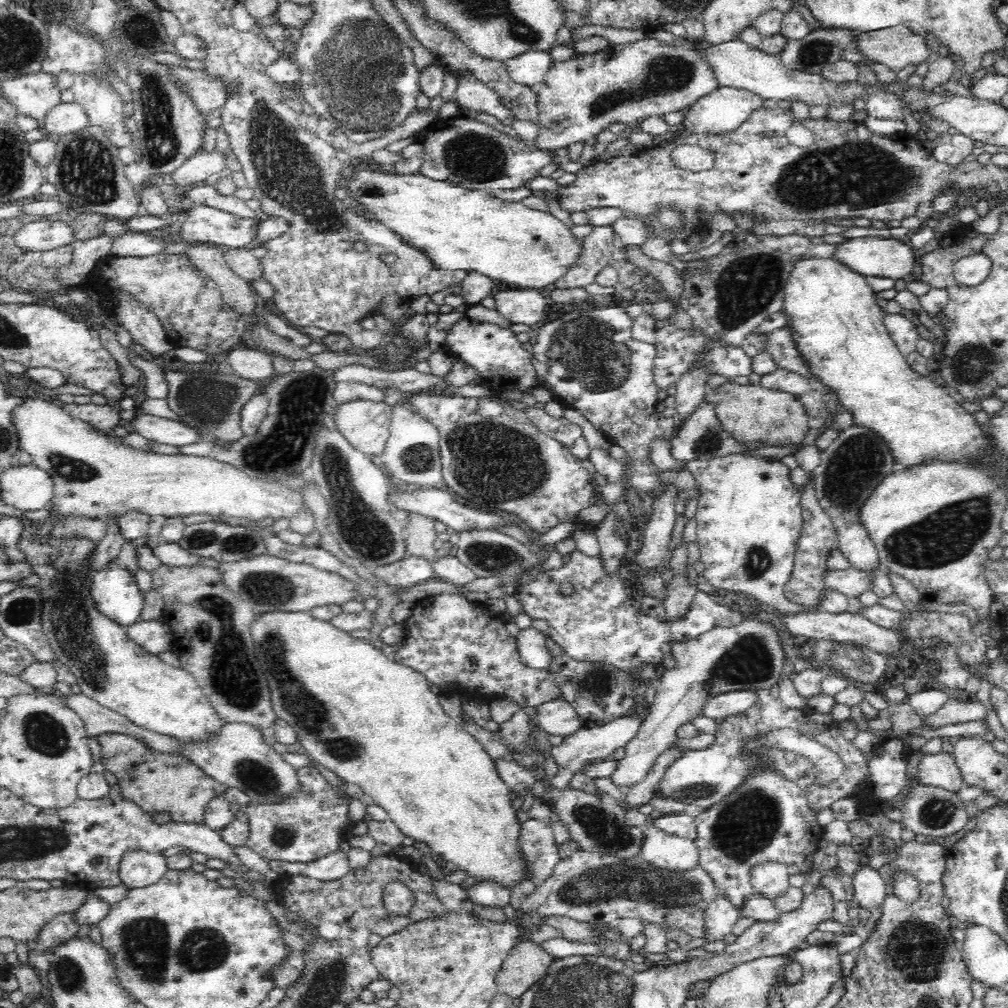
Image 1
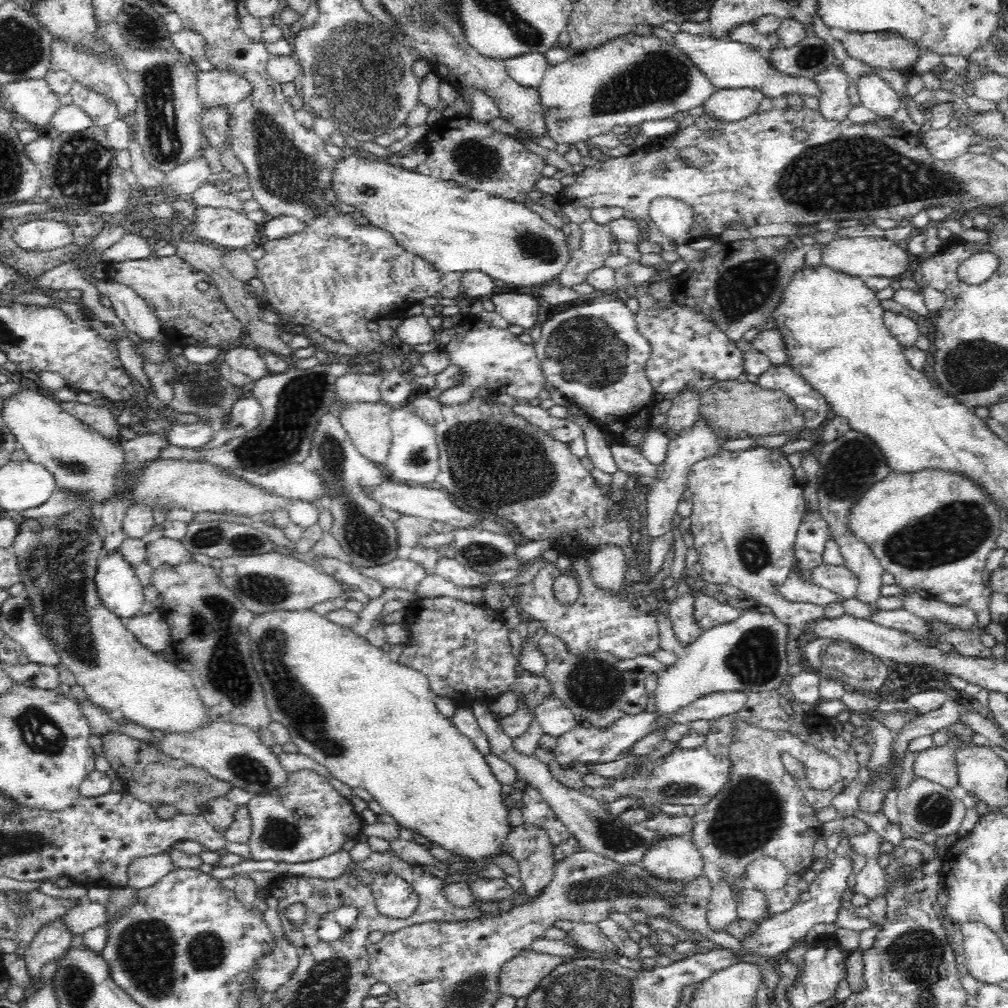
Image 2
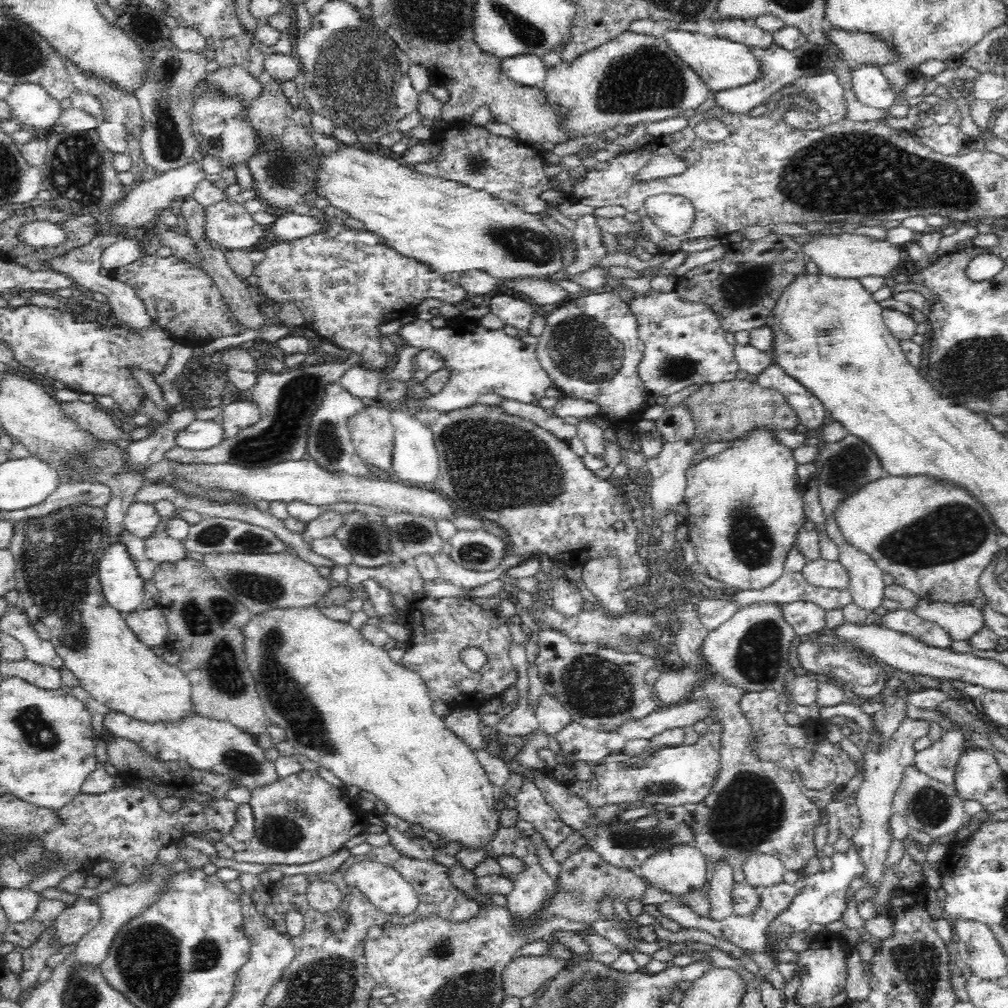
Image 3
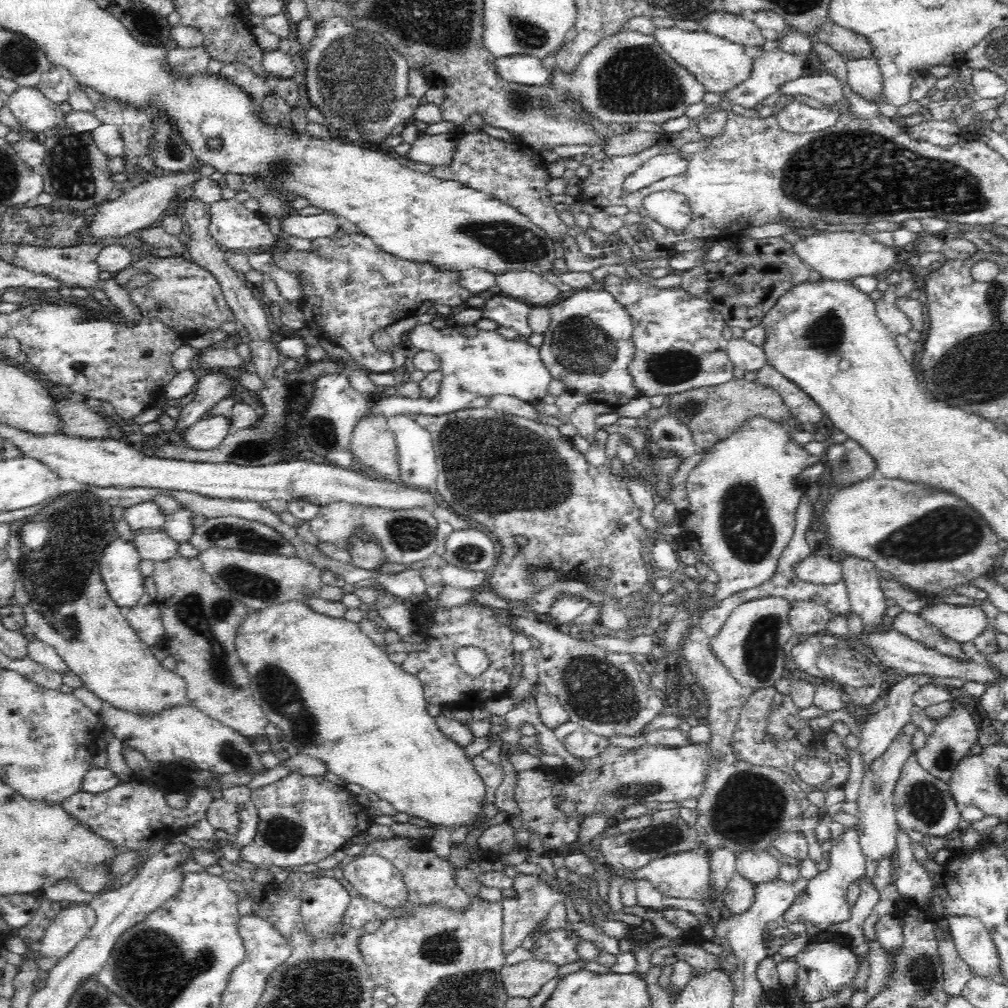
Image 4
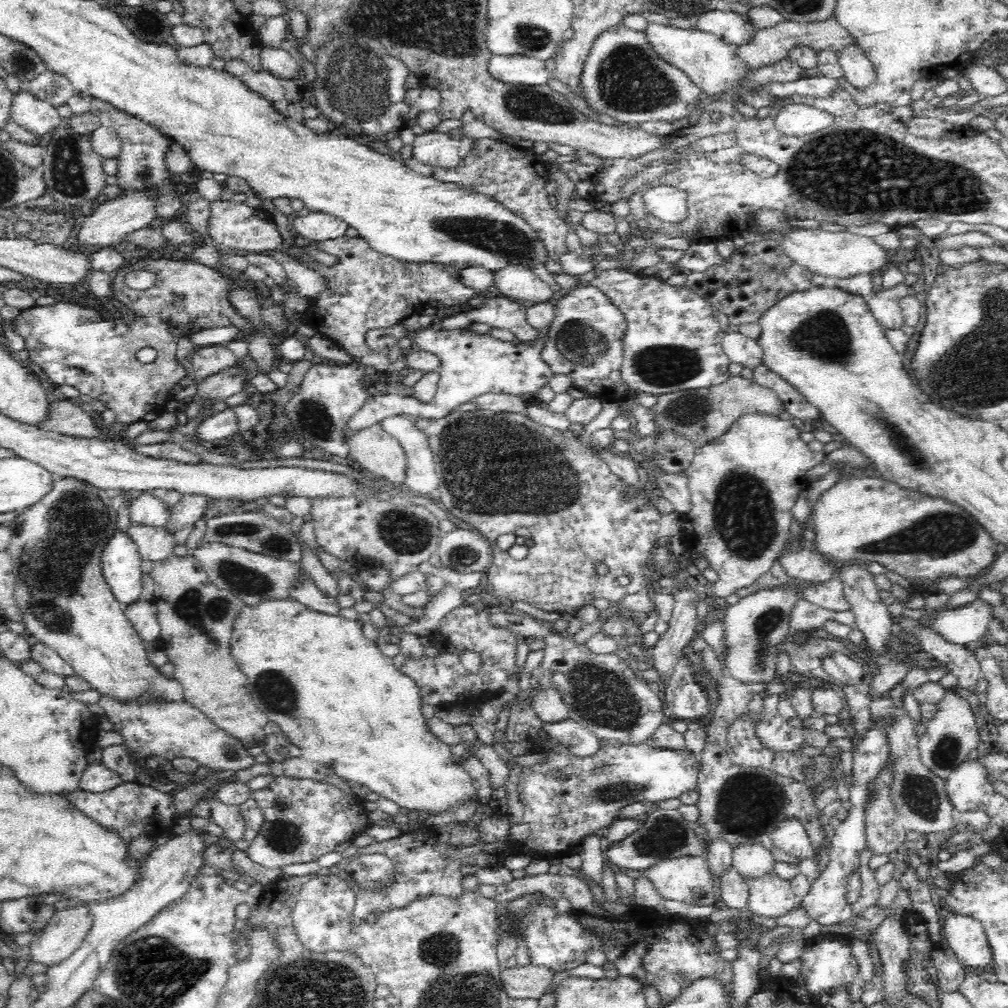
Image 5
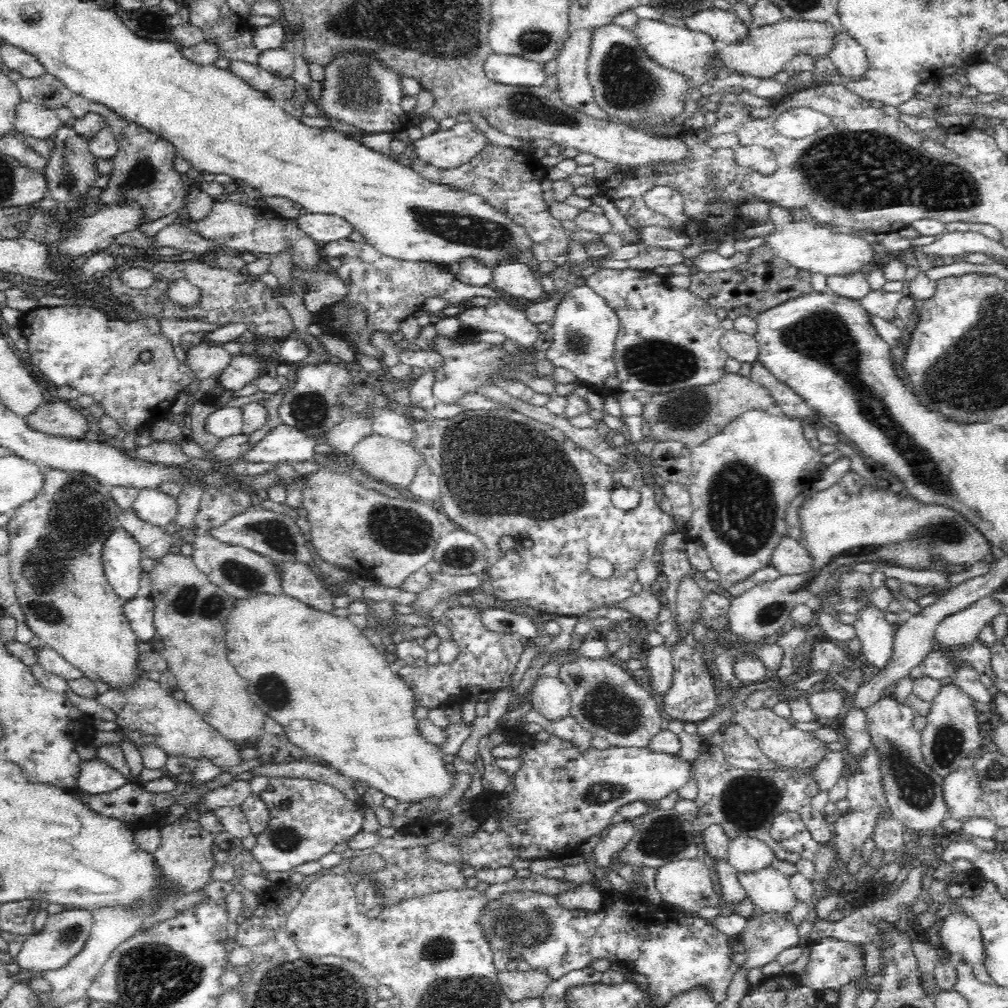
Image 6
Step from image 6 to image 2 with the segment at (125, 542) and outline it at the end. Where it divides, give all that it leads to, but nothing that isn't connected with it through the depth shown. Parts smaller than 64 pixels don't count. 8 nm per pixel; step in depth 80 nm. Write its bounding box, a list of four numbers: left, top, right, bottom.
[94,549,144,618]

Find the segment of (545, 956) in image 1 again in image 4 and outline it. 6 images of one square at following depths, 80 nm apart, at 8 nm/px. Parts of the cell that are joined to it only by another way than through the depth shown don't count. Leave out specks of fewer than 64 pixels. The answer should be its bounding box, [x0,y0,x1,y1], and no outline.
[501,958,558,998]

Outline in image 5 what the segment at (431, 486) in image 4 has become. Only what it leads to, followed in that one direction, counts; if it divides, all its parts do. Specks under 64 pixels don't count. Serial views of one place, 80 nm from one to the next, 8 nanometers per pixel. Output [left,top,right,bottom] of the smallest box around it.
[377,415,439,498]

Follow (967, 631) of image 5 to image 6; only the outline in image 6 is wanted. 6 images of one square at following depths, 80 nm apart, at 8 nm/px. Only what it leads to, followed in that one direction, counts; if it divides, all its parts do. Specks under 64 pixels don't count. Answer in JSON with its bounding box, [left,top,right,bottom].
[935,595,1004,648]

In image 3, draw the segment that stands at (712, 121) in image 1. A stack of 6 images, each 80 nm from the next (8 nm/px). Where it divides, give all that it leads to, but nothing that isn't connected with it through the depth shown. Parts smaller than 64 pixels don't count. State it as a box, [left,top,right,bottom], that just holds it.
[714,41,829,114]

